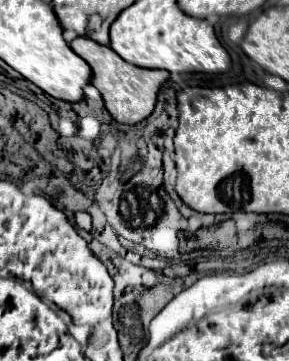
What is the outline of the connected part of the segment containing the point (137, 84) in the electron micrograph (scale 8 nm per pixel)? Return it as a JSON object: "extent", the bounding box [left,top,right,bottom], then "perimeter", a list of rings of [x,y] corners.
{"extent":[70,38,170,124],"perimeter":[[[76,38],[70,44],[70,48],[90,64],[92,84],[100,90],[102,100],[106,104],[106,110],[110,112],[110,116],[116,122],[138,124],[152,114],[158,90],[170,78],[170,72],[150,70],[150,68],[140,68],[140,66],[134,66],[134,64],[128,64],[114,50],[110,50],[110,46],[102,46],[98,42],[90,40],[90,38]]]}

